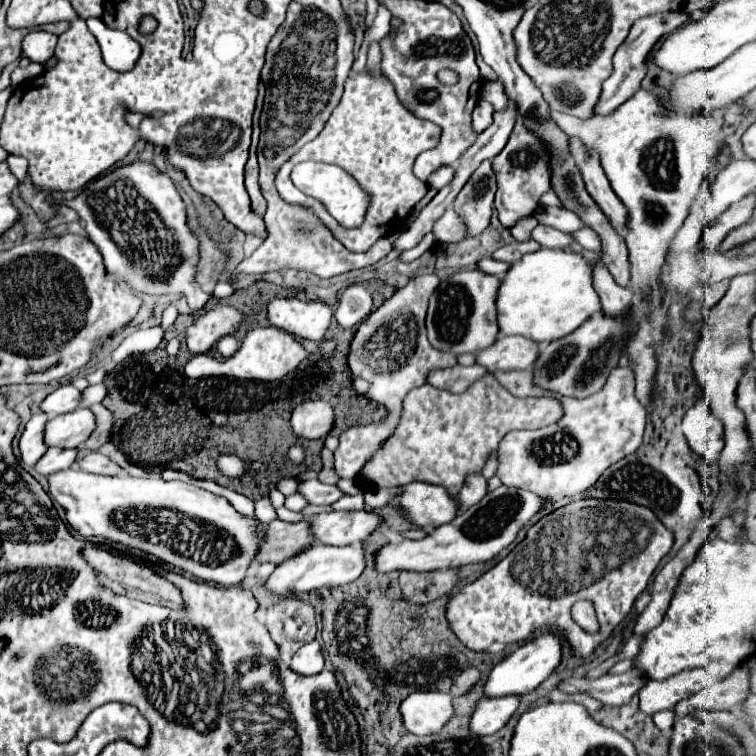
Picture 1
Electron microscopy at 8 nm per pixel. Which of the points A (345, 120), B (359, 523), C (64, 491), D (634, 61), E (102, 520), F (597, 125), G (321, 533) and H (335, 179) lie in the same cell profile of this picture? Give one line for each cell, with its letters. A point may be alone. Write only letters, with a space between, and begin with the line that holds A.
A
B G
C E
D
F
H

